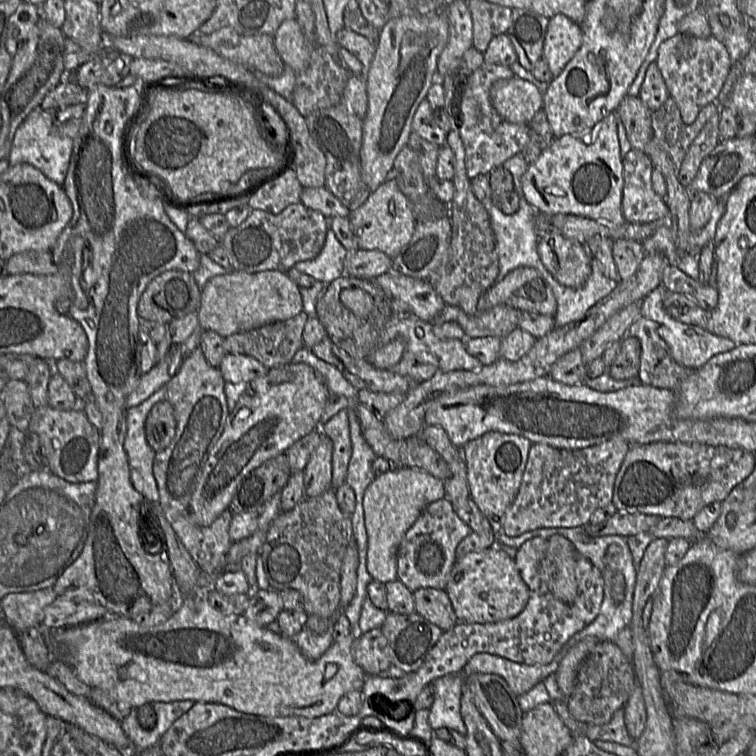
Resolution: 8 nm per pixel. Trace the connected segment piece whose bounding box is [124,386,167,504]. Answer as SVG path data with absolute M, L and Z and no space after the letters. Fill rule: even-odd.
M166 386L161 387L137 406L127 409L124 450L130 469L130 480L135 488L151 504L159 502L157 483L153 475L156 455L145 436L145 420L152 406L167 397Z

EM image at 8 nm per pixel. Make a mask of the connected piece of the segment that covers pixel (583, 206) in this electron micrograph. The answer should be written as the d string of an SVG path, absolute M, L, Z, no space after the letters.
M611 112L601 120L601 129L589 145L571 134L554 138L541 155L528 165L521 177L522 193L526 201L538 212L545 215L572 214L611 225L624 224L622 214L623 157L618 139L618 117Z

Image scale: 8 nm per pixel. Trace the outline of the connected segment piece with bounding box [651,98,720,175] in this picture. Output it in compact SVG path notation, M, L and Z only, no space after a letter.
M671 98L652 112L654 139L666 152L676 175L691 143L707 121L719 110L720 107L716 102L706 105L700 110L695 121L689 125L682 121L680 111Z

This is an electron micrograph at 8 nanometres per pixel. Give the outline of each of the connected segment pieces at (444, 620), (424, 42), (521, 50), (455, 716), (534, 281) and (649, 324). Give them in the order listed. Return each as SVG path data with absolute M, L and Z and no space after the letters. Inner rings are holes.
M419 588L413 592L413 597L415 613L438 626L443 632L459 622L445 590Z
M446 6L425 16L390 18L380 30L376 52L366 73L368 108L361 148L362 177L371 192L385 182L396 156L408 145L414 114L432 84L439 80L437 63L448 38Z
M512 9L511 25L507 31L517 62L528 71L542 59L544 39L549 18L528 9Z
M450 673L432 681L434 701L429 708L429 725L433 730L451 728L466 735L466 726L460 713L464 673Z
M531 267L515 268L488 288L478 299L477 315L500 304L547 316L557 311L550 285Z
M640 317L629 328L629 336L637 338L641 344L640 368L637 378L643 385L676 391L692 371L679 365L672 357L666 342L659 336L655 322Z

